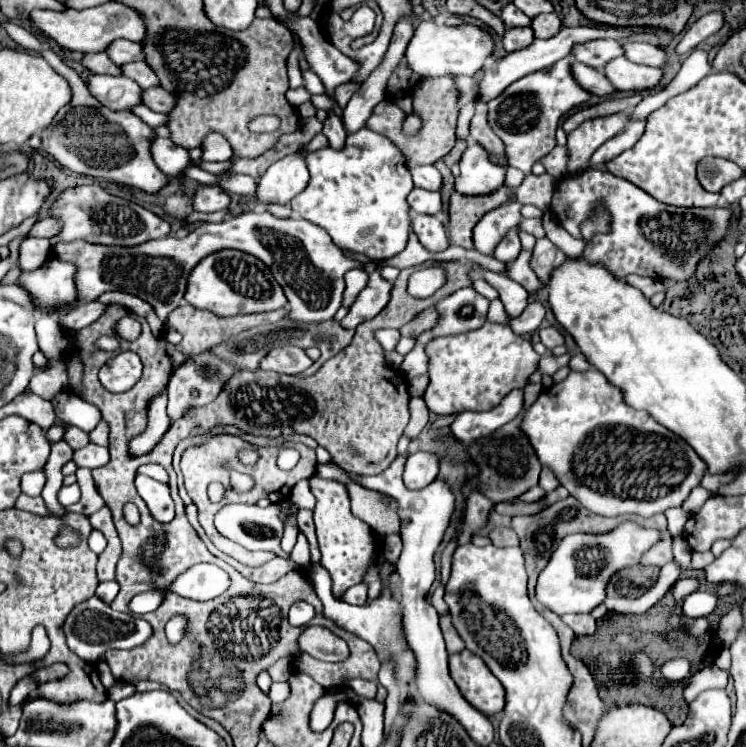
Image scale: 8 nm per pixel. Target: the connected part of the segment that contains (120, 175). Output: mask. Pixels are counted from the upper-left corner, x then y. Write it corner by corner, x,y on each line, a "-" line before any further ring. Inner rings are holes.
45,50
43,56
63,78
69,80
73,90
71,104
61,108
53,124
43,130
43,148
61,166
77,174
127,184
149,194
159,192
167,184
167,176
155,166
151,158
151,142
157,138
153,128
137,118
133,112
111,112
109,108
105,108
97,98
89,94
81,76
73,68
69,68
53,50

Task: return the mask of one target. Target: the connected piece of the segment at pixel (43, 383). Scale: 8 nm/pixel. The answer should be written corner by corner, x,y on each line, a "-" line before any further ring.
49,360
49,370
33,376
29,384
31,392
45,400
53,400
53,396
63,392
67,386
67,368
61,360

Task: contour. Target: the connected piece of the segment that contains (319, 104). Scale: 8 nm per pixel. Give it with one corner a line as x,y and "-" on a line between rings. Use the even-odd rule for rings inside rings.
326,94
312,95
311,96
311,102
318,109
323,109
325,111
334,112
342,120
343,111
339,107
339,105
337,104
337,102
334,98
330,98

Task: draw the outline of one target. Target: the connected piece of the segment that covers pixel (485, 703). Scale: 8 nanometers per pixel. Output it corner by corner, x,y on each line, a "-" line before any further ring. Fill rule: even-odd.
463,650
449,656
449,670
459,686
461,694
485,716
499,714
505,708
505,690
481,658
473,652

